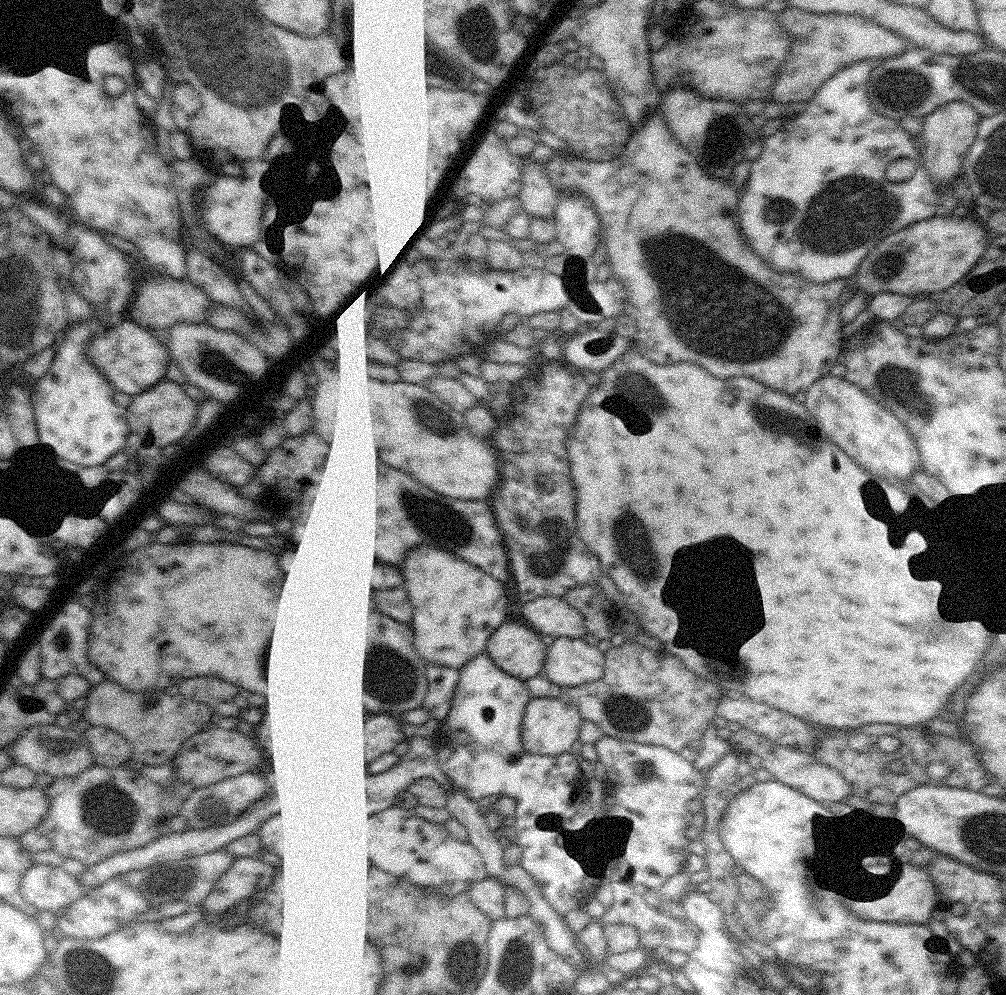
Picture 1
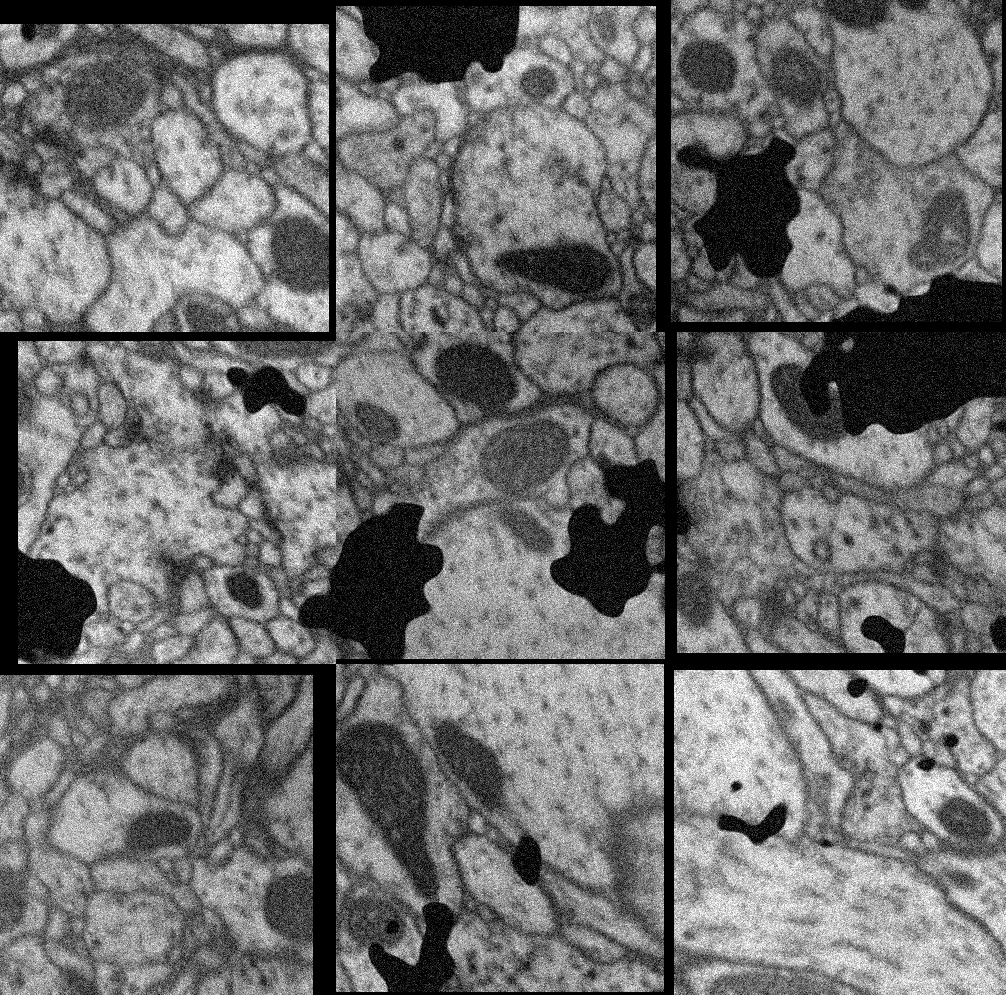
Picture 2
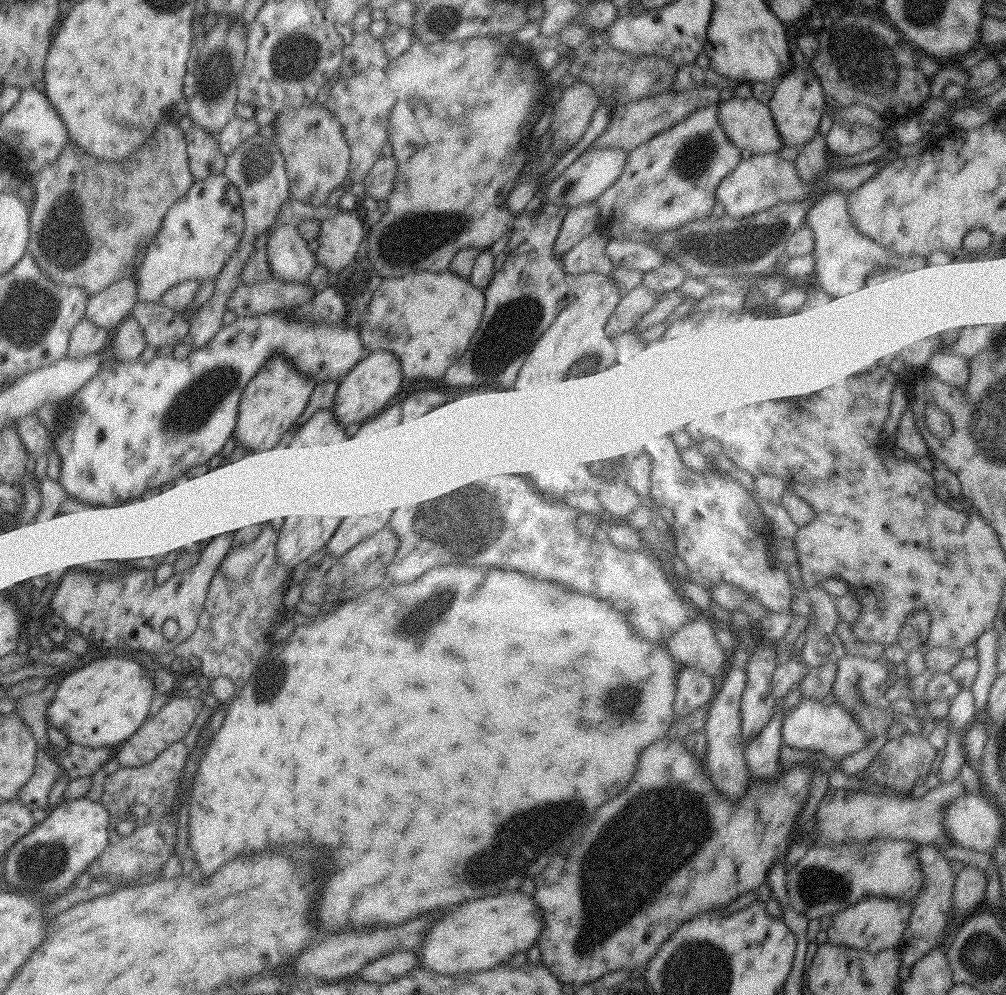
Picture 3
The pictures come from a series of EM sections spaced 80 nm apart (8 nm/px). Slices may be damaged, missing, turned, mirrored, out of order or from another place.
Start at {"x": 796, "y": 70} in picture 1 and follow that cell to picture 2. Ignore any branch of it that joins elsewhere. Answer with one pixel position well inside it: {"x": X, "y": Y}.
{"x": 121, "y": 929}

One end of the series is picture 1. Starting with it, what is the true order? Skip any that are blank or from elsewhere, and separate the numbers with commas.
1, 3, 2

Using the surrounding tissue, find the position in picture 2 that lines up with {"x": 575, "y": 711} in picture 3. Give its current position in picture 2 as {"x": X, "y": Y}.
{"x": 458, "y": 644}

